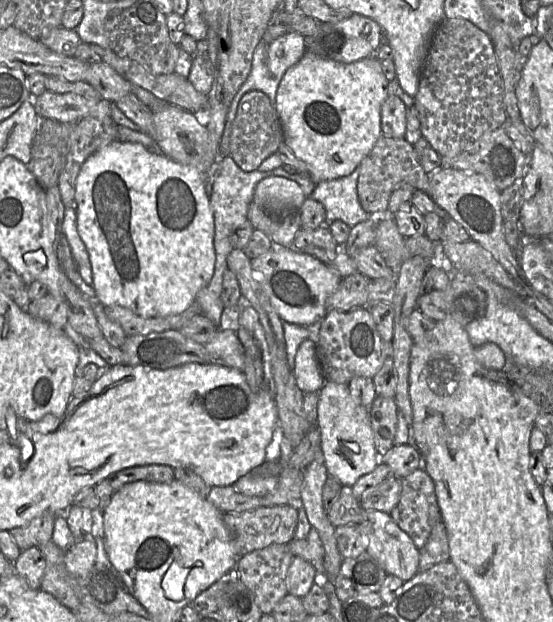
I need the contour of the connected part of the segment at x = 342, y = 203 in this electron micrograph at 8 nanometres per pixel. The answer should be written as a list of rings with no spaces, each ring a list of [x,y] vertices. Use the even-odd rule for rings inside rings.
[[[358,166],[347,176],[316,184],[310,197],[324,206],[325,224],[341,220],[349,227],[353,227],[370,218],[371,215],[362,208],[358,198],[359,173],[360,167]]]

